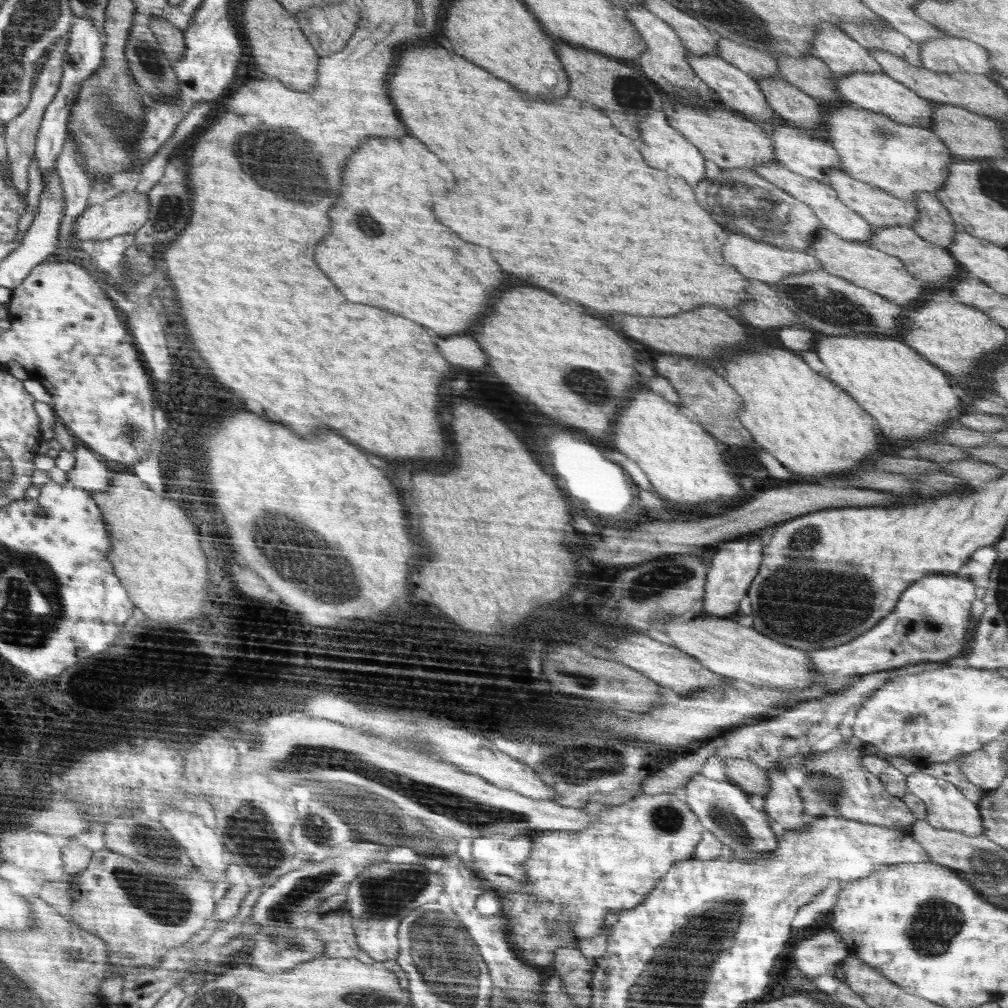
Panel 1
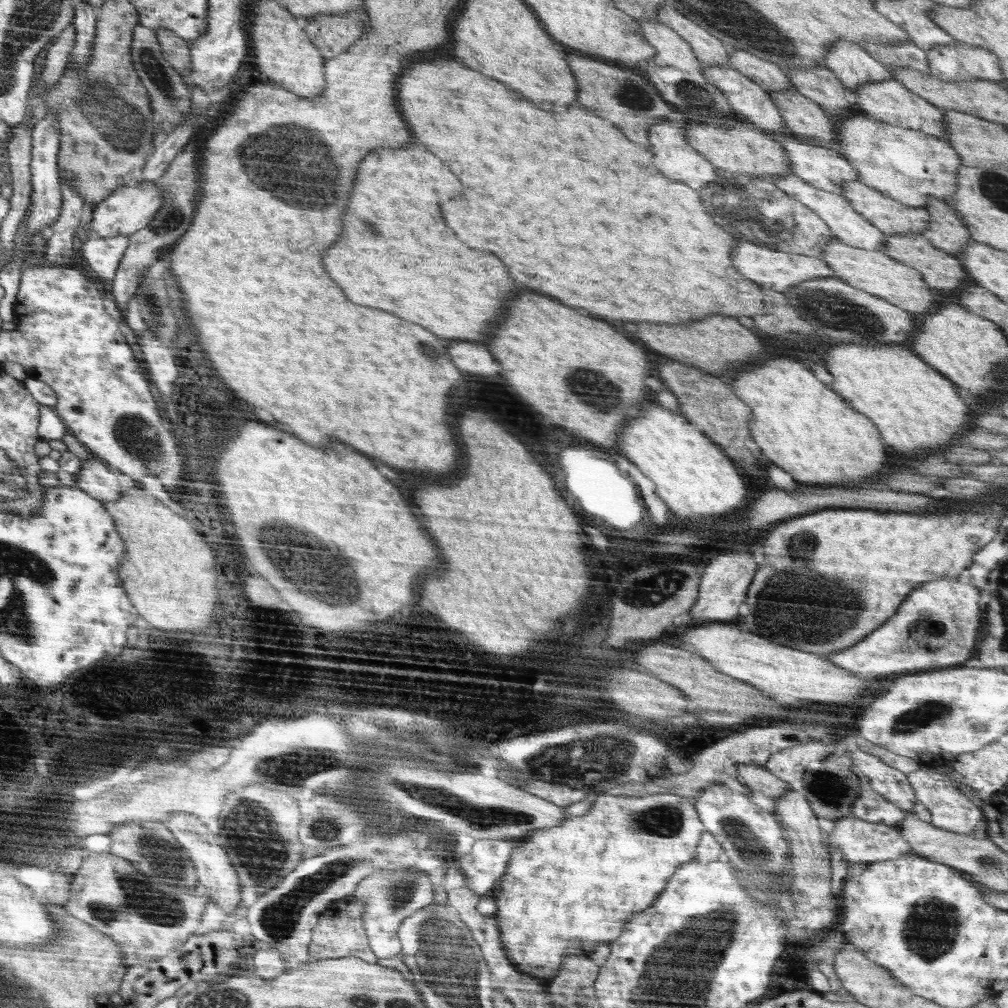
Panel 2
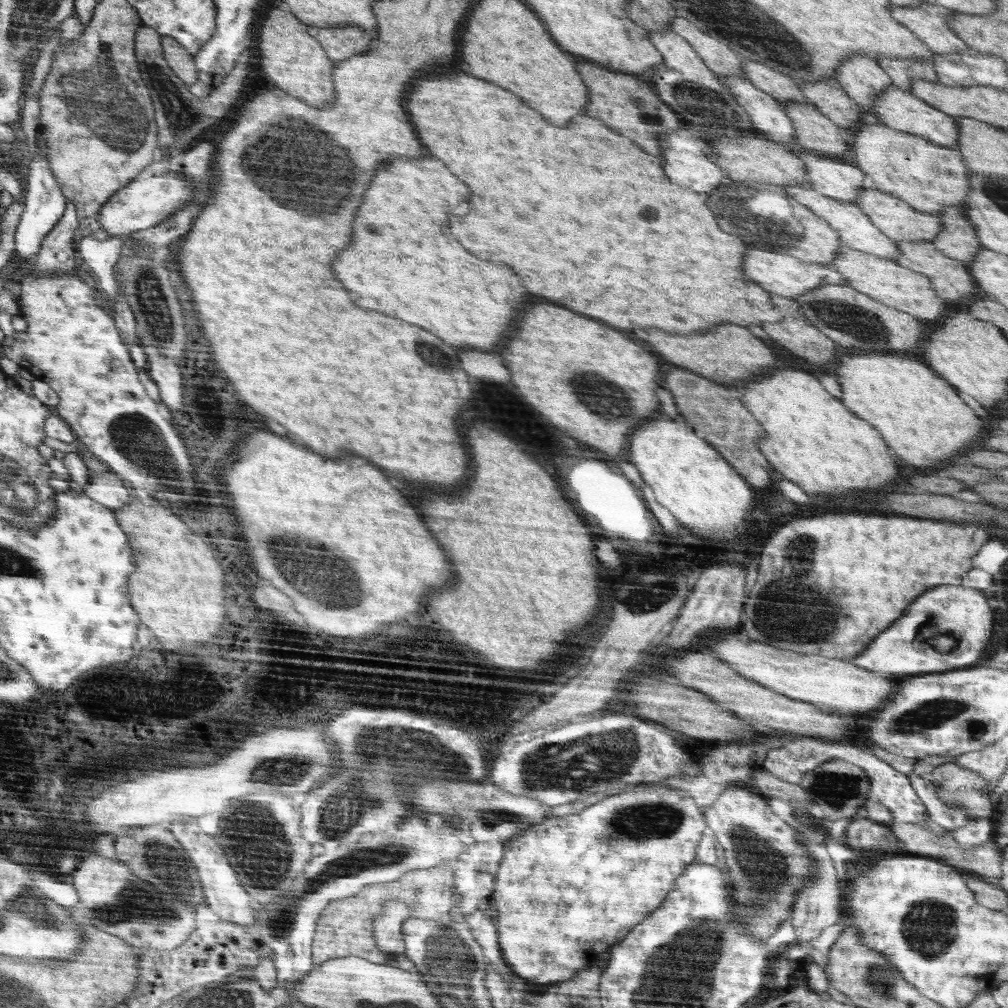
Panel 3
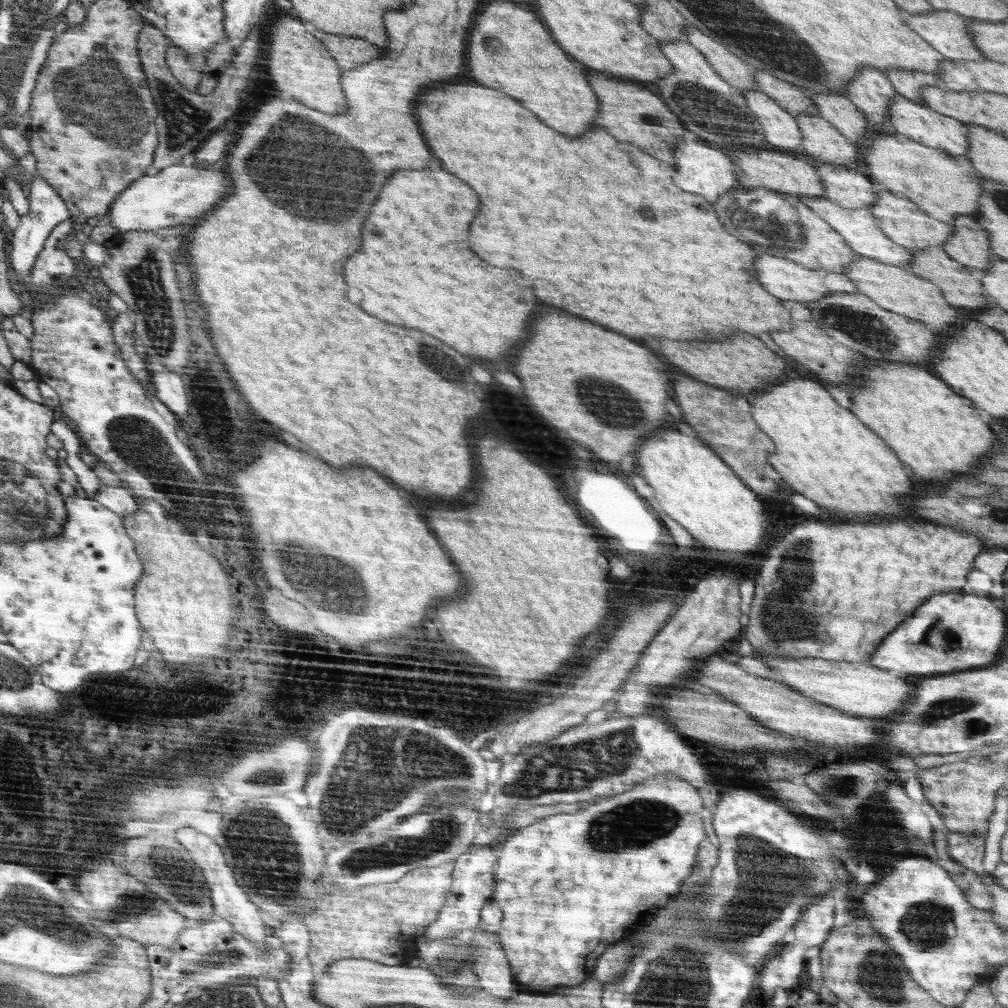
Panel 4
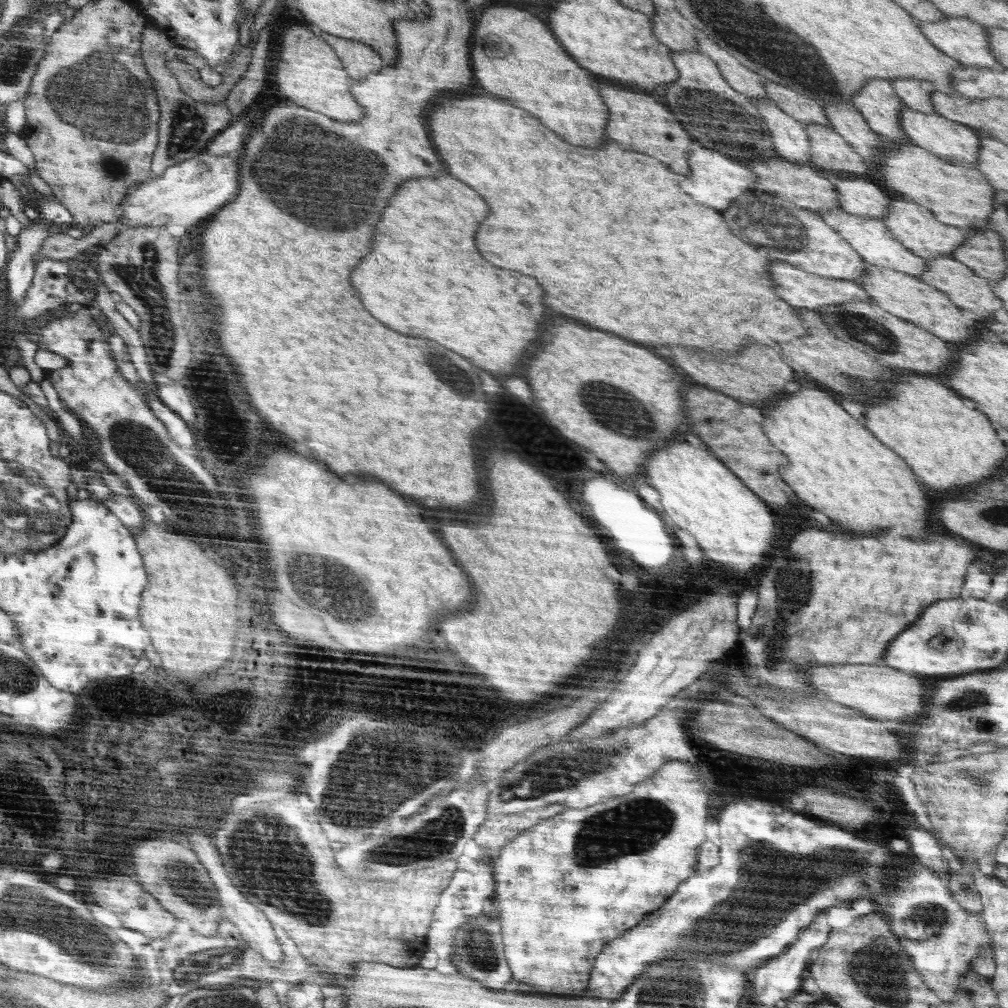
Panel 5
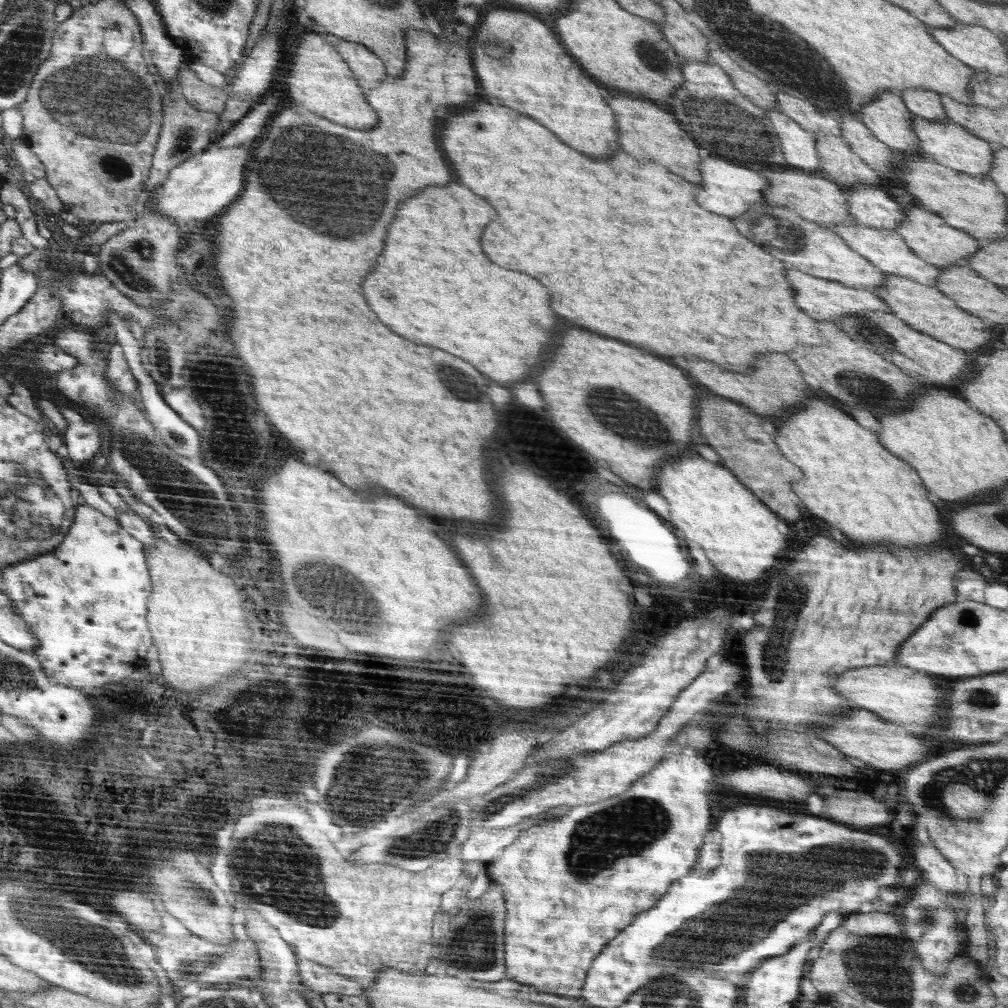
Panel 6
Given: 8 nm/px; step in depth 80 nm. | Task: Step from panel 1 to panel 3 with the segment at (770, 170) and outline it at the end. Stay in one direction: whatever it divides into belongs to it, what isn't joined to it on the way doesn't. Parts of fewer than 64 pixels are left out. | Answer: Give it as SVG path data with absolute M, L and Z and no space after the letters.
M786 186L785 191L800 204L807 206L815 215L823 218L836 230L844 246L896 261L895 258L899 255L896 243L891 238L888 238L879 228L876 228L874 223L869 219L869 216L866 216L858 208L858 205L824 196L817 190L802 188L802 186Z

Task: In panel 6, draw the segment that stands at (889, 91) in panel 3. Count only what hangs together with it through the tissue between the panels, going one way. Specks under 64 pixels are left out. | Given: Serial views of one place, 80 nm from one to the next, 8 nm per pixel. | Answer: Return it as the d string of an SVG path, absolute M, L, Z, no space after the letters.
M914 115L912 119L914 134L919 138L923 152L939 165L962 171L971 175L987 175L993 163L993 144L978 138L962 125L950 120L935 121Z

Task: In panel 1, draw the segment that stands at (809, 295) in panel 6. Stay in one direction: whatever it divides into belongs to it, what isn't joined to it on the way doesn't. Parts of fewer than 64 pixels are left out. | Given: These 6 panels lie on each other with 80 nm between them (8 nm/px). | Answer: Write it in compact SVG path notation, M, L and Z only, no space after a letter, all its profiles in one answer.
M728 232L728 242L726 242L726 246L722 246L722 256L732 266L736 266L738 272L742 272L746 278L762 281L768 285L777 284L778 281L781 281L781 278L790 275L823 269L821 268L821 262L807 252L780 248L779 246L742 236L742 234L732 234L732 232Z

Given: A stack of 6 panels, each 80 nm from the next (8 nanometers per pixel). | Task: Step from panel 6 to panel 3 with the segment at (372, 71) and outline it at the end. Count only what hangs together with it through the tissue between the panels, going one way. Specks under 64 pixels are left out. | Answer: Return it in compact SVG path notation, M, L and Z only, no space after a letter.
M358 25L330 28L308 26L308 31L330 54L329 58L334 58L333 62L342 62L346 58L365 53L374 37L374 34Z

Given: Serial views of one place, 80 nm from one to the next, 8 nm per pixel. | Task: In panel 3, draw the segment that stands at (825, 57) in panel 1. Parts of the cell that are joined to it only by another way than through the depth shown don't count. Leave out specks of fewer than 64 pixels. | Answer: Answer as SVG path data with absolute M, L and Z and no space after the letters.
M852 55L837 68L835 79L862 110L873 110L875 98L891 85L889 74L870 57Z

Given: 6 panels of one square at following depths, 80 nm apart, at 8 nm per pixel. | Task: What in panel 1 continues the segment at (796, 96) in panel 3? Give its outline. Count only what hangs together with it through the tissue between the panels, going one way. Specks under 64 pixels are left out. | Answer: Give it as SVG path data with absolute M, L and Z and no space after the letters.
M720 37L717 42L717 55L747 72L754 80L758 77L779 76L777 59L739 42Z

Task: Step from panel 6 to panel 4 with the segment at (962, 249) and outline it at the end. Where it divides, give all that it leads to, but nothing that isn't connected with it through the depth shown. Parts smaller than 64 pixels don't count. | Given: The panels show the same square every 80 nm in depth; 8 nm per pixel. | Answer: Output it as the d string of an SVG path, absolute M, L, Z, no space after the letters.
M882 190L875 194L874 202L867 208L872 216L879 221L880 230L890 240L897 242L904 248L925 249L926 247L941 248L941 244L951 235L953 226L951 223L938 220L928 216L923 210L920 210L908 198Z

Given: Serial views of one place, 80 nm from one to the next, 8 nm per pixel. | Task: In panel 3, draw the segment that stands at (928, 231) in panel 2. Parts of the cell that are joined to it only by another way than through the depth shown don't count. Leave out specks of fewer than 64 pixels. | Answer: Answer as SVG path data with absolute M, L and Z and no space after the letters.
M946 207L937 217L941 222L941 231L933 238L933 245L948 258L968 266L984 247L977 239L974 224L960 208Z

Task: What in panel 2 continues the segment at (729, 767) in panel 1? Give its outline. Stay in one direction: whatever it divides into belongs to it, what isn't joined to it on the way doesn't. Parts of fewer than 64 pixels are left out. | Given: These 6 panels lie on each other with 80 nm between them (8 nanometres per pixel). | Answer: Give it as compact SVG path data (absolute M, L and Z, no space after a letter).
M742 764L737 765L738 770L738 782L748 786L751 791L758 790L762 792L764 796L771 796L772 798L778 798L786 791L792 789L792 784L780 780L777 776L774 776L768 769L758 765Z

